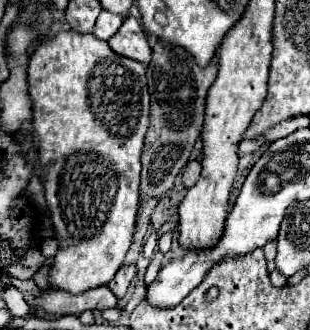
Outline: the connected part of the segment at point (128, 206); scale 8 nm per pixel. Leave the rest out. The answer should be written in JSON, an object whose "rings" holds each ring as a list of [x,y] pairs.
{"rings":[[[65,31],[41,43],[31,55],[29,93],[33,99],[33,131],[39,147],[37,175],[45,187],[53,227],[61,233],[59,253],[49,271],[49,283],[71,293],[107,285],[129,251],[139,207],[141,151],[149,125],[145,65],[113,53],[107,41],[95,35]]]}

